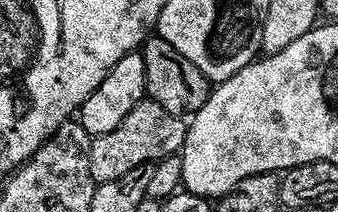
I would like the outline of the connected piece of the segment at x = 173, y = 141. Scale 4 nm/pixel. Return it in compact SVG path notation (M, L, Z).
M145 99L121 119L113 131L105 131L105 135L97 135L91 139L89 147L89 171L96 185L109 183L113 179L121 179L128 171L142 165L151 165L162 157L179 153L185 143L188 122L182 117L173 115L173 111L165 111L161 103Z

